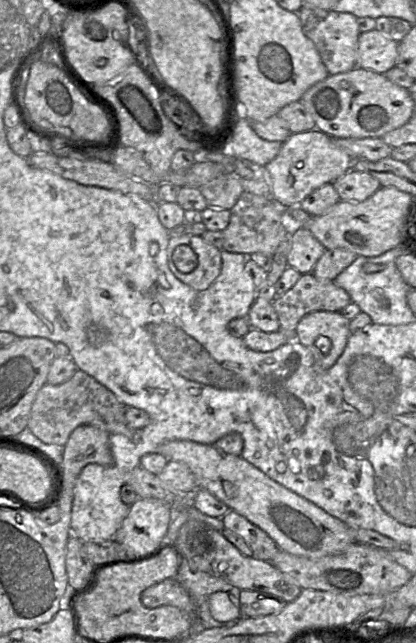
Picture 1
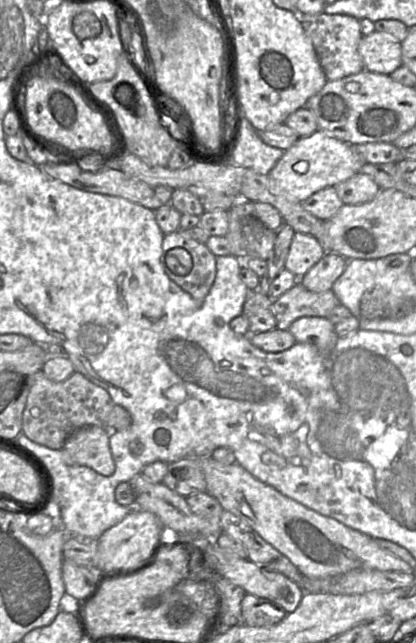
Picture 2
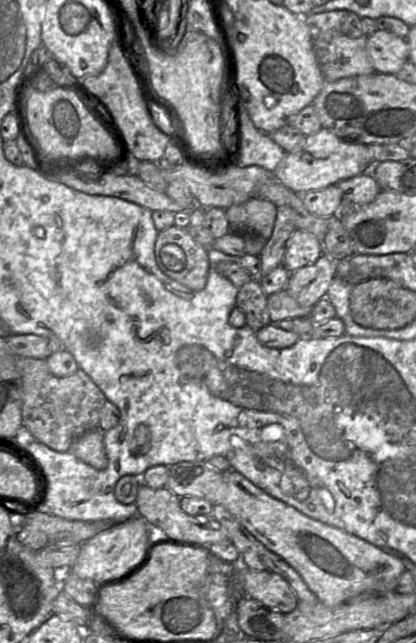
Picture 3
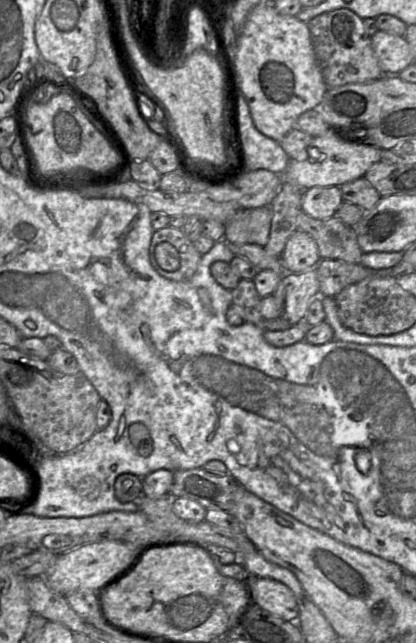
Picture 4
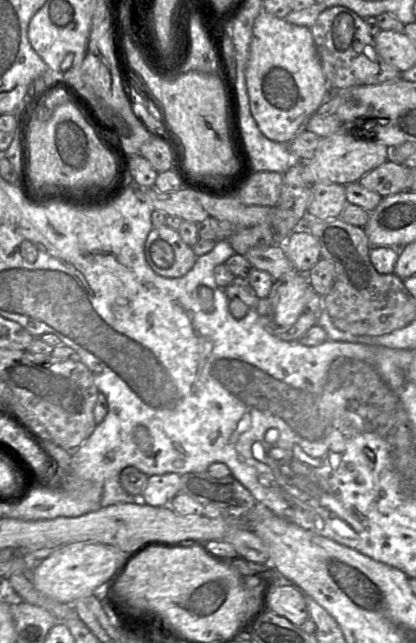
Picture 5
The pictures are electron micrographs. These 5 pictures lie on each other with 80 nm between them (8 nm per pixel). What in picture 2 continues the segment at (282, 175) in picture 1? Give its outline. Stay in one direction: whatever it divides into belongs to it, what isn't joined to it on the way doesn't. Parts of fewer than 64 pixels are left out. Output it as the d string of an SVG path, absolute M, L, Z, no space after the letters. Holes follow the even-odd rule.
M318 129L309 136L300 137L276 163L269 175L278 188L293 201L302 203L312 194L351 178L364 163L355 146L343 142Z

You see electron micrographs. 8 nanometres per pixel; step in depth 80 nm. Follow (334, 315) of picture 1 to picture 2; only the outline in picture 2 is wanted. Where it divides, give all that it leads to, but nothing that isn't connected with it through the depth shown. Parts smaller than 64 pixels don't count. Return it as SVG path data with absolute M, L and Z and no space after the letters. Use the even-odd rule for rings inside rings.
M301 317L290 325L288 331L297 343L315 345L323 357L333 351L339 338L335 332L335 325L327 317Z

